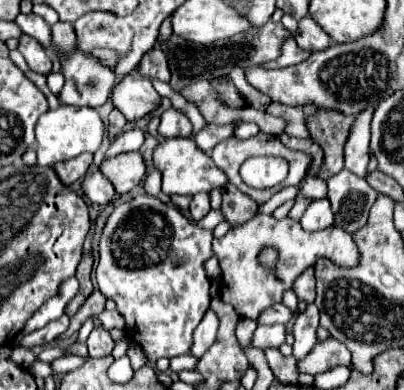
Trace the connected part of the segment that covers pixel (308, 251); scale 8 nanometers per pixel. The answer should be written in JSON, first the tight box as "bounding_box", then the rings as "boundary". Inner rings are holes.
{"bounding_box":[212,214,357,320],"boundary":[[[259,214],[250,221],[231,228],[223,238],[212,242],[213,254],[221,266],[221,300],[231,304],[239,316],[257,320],[261,310],[275,302],[281,302],[281,294],[291,288],[293,280],[309,266],[313,266],[321,256],[331,258],[341,266],[357,264],[357,248],[353,238],[337,226],[319,232],[305,232],[299,221],[289,217],[277,220],[272,215]],[[263,248],[275,248],[279,252],[277,266],[265,268],[259,262],[259,252]]]}

